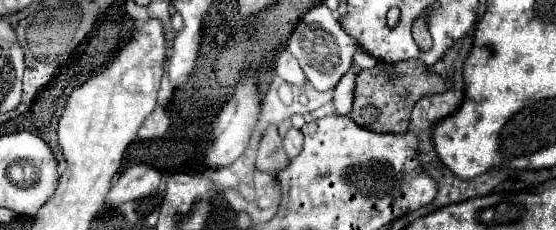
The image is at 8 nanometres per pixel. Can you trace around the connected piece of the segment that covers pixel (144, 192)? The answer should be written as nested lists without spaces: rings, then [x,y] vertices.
[[[130,166],[119,176],[117,184],[109,190],[105,204],[111,208],[117,208],[125,202],[147,198],[157,192],[159,182],[162,180],[162,172],[154,167]]]

